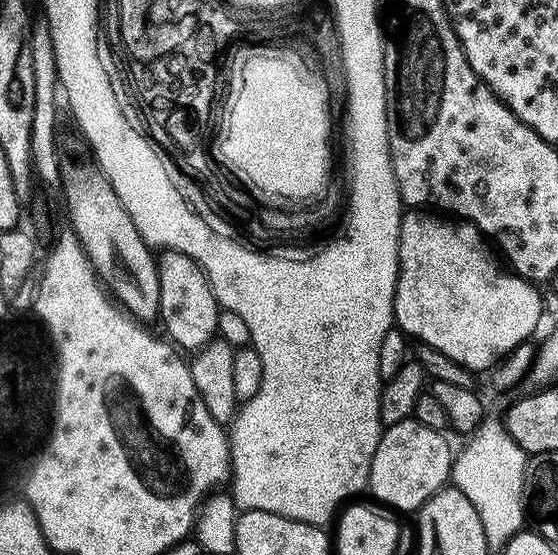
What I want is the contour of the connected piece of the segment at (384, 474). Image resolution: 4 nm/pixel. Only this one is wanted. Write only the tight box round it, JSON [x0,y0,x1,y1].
[370,418,455,513]

